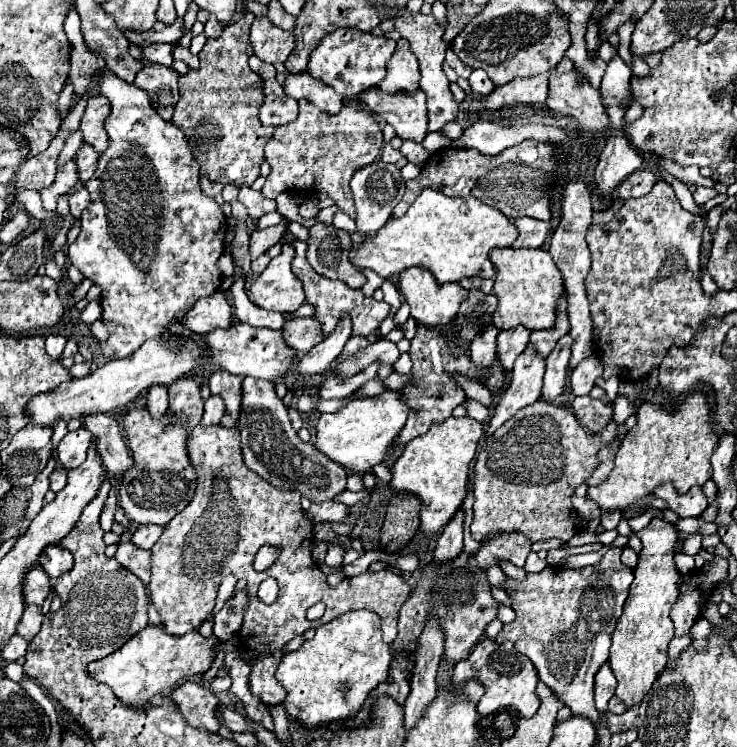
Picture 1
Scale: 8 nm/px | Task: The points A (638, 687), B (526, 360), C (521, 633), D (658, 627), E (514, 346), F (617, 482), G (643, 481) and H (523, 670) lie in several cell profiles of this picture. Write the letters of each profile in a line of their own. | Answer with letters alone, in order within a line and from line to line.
A D
B
C
E
F G
H

